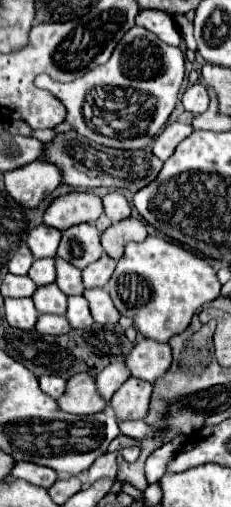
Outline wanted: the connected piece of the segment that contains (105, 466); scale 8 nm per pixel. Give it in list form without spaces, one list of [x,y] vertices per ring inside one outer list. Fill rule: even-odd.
[[[103,454],[99,456],[93,466],[89,468],[89,478],[87,482],[83,482],[81,488],[89,488],[91,484],[95,484],[101,478],[109,478],[109,480],[117,480],[117,464],[115,464],[115,456],[117,454]]]

